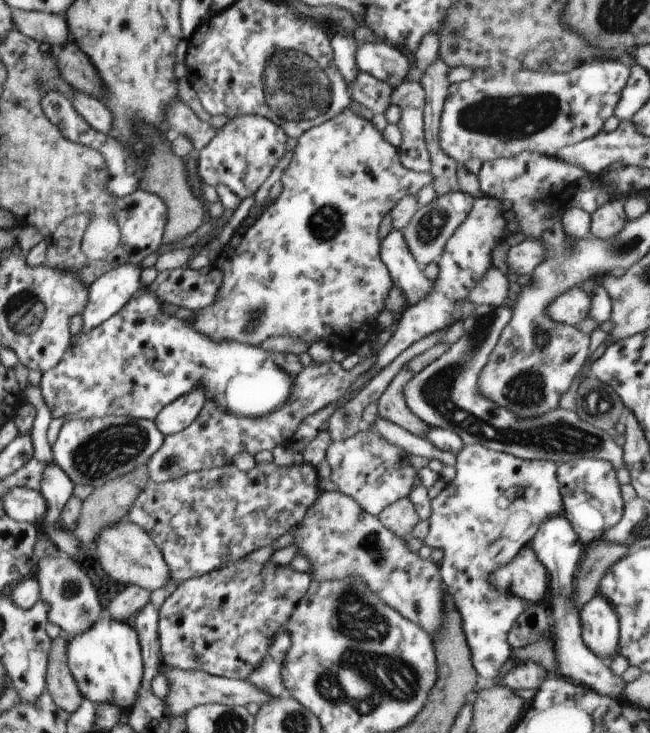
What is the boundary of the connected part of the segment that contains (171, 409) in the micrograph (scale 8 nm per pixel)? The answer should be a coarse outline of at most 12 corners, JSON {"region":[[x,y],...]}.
{"region":[[202,386],[170,402],[155,418],[164,436],[188,428],[207,401]]}

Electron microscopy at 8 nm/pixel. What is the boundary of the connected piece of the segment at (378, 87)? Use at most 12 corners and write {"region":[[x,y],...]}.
{"region":[[360,71],[350,90],[353,100],[385,114],[393,88]]}

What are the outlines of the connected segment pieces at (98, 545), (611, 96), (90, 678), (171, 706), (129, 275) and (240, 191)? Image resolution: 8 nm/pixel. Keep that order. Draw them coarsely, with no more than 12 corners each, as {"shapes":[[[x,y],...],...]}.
{"shapes":[[[126,518],[93,545],[104,572],[152,592],[172,580],[149,532]],[[631,67],[451,84],[457,163],[554,155],[603,131]],[[104,611],[68,641],[84,699],[129,712],[144,666],[130,622]],[[163,666],[172,717],[205,704],[246,707],[273,696],[246,679]],[[122,264],[88,287],[81,332],[114,316],[136,294],[143,268]],[[260,115],[236,116],[199,150],[203,184],[254,196],[288,136]]]}

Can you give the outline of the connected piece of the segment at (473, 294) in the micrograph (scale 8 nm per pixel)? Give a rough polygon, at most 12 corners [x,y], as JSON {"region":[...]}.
{"region":[[500,269],[482,278],[468,294],[477,305],[502,306],[515,298]]}

